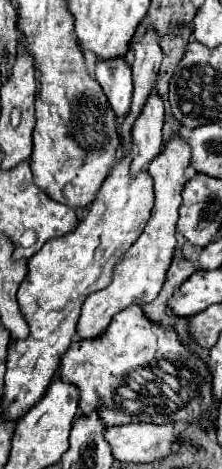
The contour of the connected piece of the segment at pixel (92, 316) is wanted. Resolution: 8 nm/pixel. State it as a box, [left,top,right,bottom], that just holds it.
[77,137,189,339]

